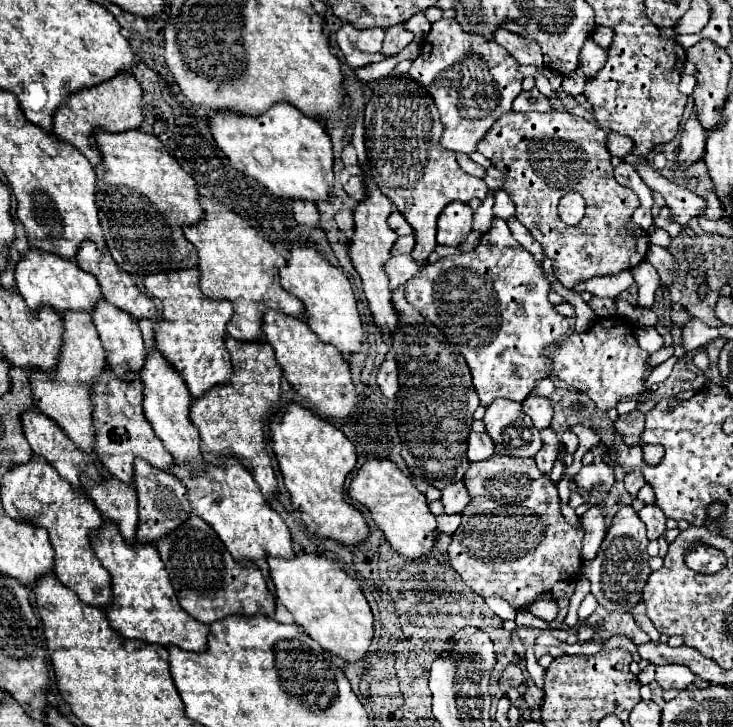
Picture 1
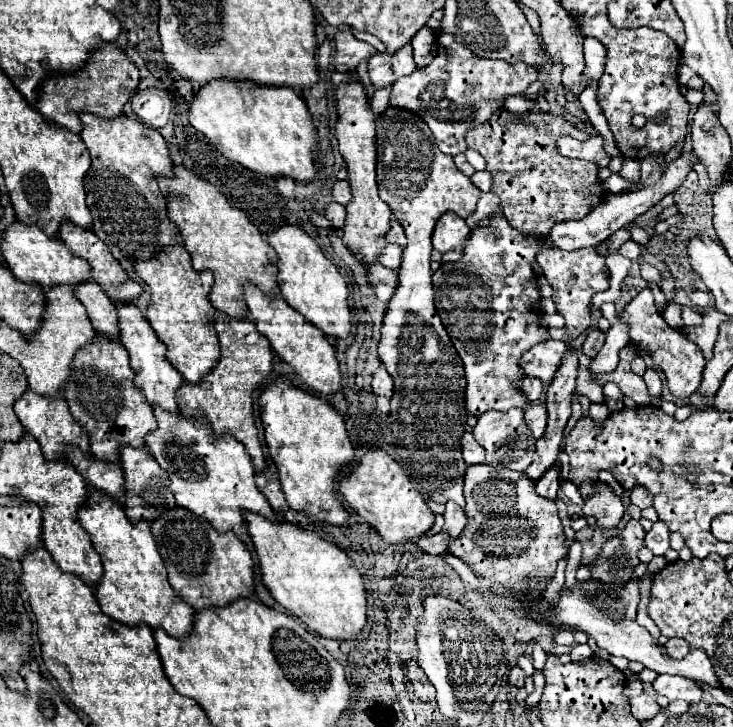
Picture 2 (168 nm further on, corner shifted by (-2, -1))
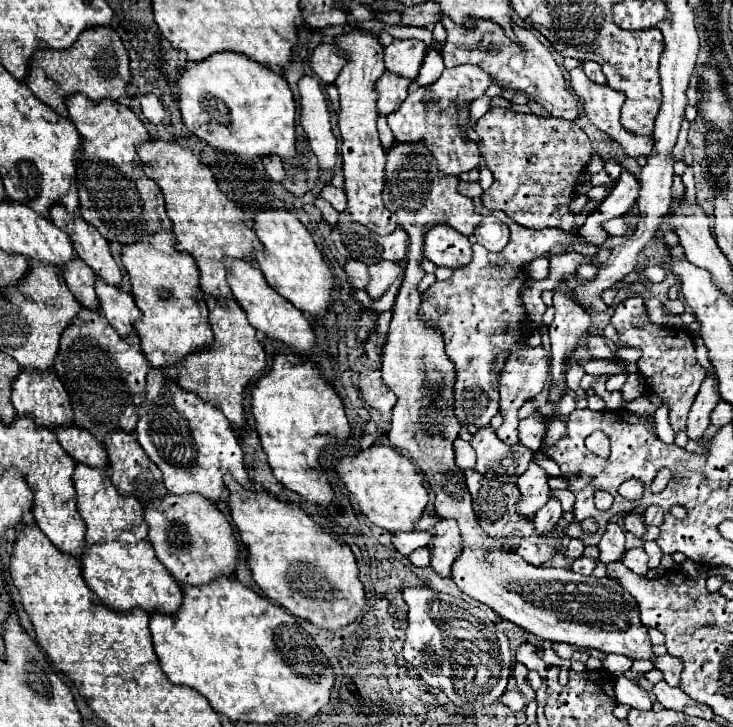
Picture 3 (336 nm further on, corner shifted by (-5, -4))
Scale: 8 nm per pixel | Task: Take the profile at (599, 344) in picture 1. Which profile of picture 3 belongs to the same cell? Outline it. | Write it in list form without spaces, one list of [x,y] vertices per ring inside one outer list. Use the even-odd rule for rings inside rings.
[[[529,347],[529,349],[517,349],[513,351],[507,361],[505,367],[501,371],[501,387],[499,387],[499,395],[501,395],[501,415],[503,415],[503,425],[499,429],[495,429],[495,435],[507,443],[507,445],[517,445],[517,411],[521,409],[521,405],[533,397],[537,397],[547,383],[547,373],[549,371],[549,357],[545,353],[545,349],[539,347]]]

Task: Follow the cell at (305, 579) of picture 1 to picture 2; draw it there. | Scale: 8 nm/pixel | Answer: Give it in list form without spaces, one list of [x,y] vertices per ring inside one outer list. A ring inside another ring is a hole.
[[[246,512],[246,524],[260,558],[262,582],[286,612],[298,616],[316,636],[340,642],[356,638],[366,628],[366,588],[346,552],[288,522],[274,524]]]

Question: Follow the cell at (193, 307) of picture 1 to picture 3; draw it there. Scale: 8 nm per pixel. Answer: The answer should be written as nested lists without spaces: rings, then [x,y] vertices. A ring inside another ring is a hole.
[[[173,233],[145,235],[137,243],[121,249],[121,263],[131,281],[131,293],[137,299],[141,319],[135,323],[141,339],[141,351],[151,367],[177,365],[199,347],[211,345],[213,331],[207,321],[207,305],[199,289],[199,271],[189,253],[177,251]]]

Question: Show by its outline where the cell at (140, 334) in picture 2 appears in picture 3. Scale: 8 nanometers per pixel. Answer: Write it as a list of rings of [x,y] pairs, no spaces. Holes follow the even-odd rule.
[[[101,277],[95,279],[95,293],[101,305],[101,313],[107,317],[111,327],[117,329],[121,337],[133,333],[133,323],[141,317],[141,311],[137,309],[133,295],[105,283]]]

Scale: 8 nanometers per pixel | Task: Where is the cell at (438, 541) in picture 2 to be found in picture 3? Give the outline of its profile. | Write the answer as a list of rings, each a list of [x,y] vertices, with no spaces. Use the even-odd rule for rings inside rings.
[[[427,547],[415,549],[407,559],[409,559],[409,563],[415,565],[415,567],[427,567],[427,565],[429,565],[429,549],[427,549]]]

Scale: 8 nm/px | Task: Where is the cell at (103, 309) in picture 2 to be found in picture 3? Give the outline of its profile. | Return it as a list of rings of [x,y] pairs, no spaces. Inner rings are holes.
[[[79,257],[69,263],[69,267],[61,267],[63,269],[63,277],[65,277],[65,283],[69,287],[69,291],[75,295],[75,299],[79,301],[81,307],[87,307],[87,309],[99,309],[99,303],[97,303],[97,295],[95,295],[95,275],[93,271],[89,271],[89,265],[85,265]]]

